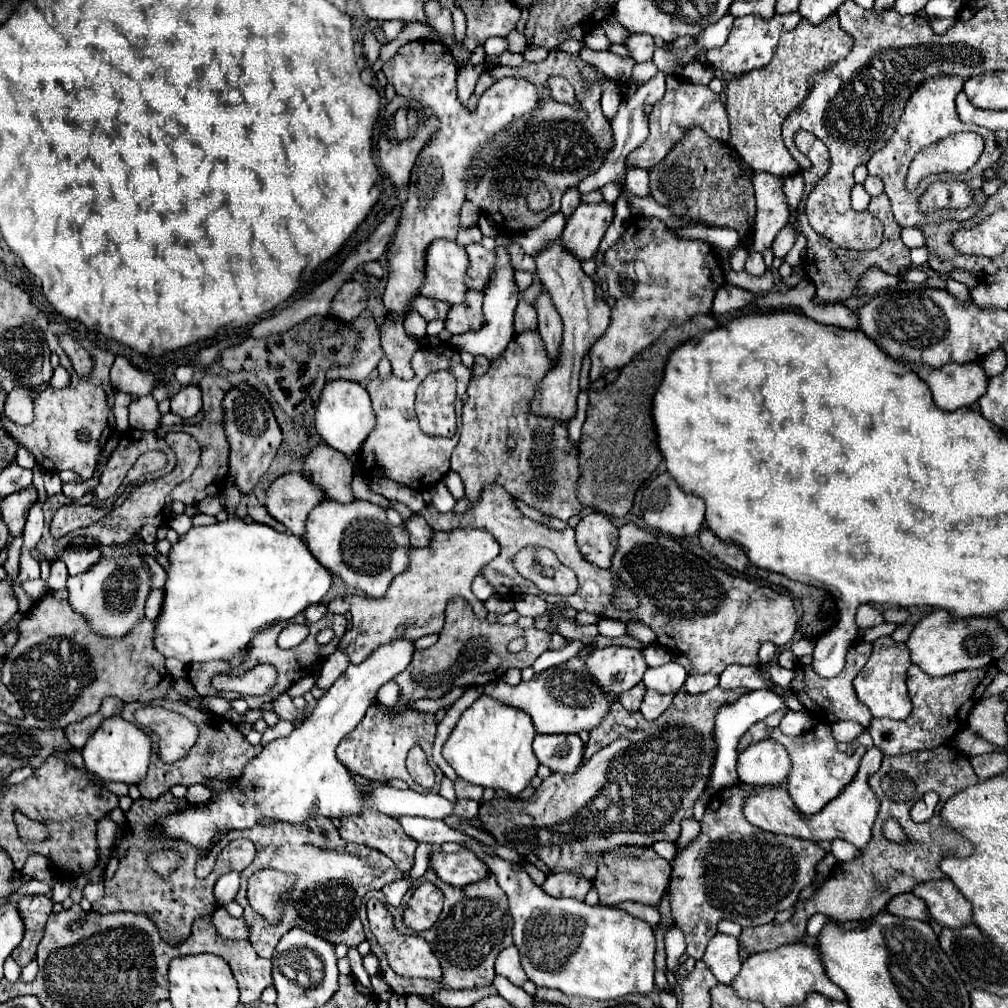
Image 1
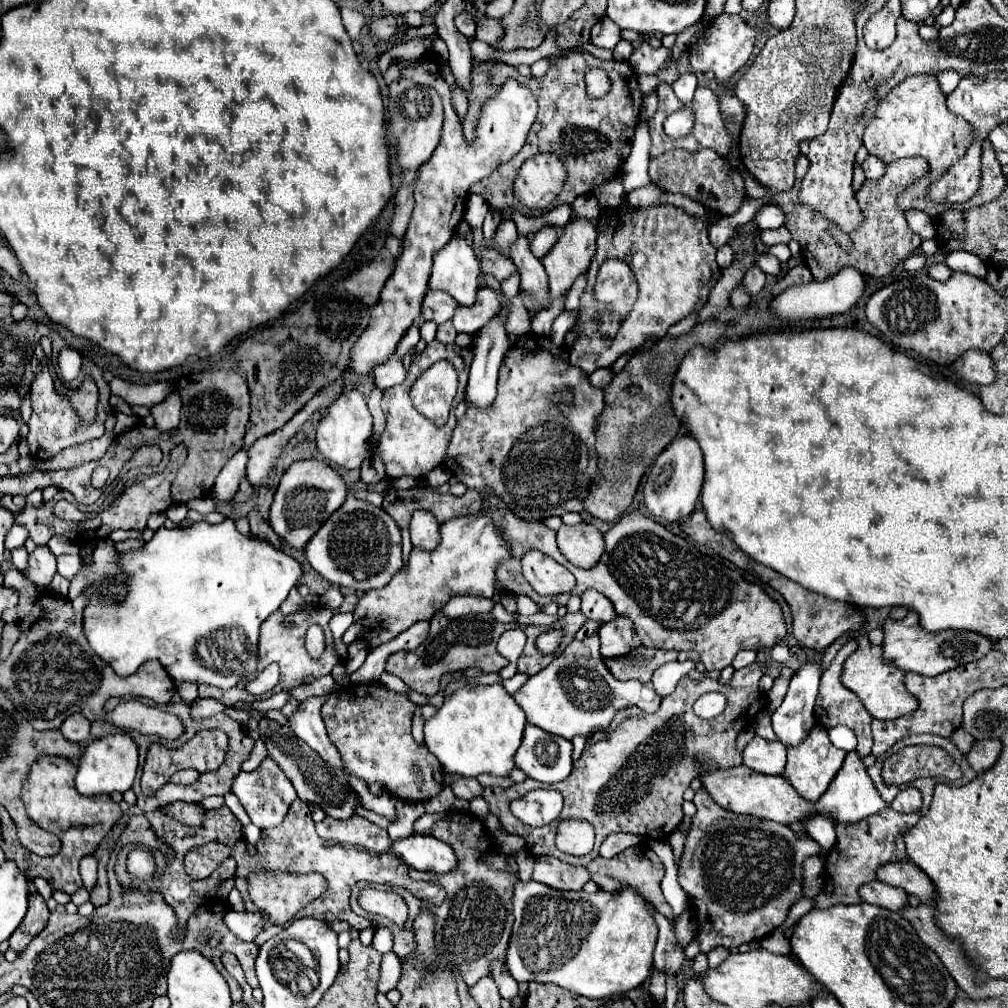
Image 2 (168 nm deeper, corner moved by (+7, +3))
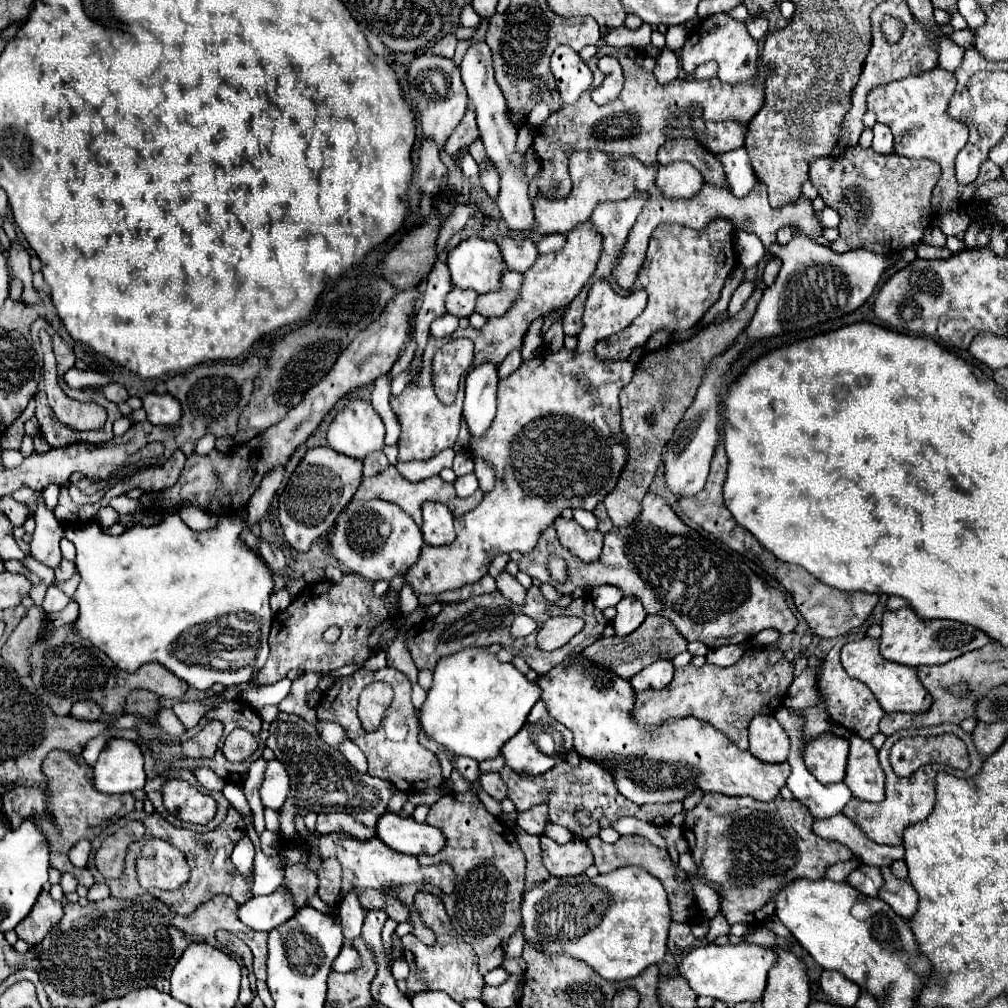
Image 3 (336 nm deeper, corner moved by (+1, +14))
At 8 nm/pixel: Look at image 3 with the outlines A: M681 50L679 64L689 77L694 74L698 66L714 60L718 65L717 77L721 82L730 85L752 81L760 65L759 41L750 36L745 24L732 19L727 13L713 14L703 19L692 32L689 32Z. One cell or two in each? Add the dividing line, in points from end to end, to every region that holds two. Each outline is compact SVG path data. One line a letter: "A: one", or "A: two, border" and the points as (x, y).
A: one

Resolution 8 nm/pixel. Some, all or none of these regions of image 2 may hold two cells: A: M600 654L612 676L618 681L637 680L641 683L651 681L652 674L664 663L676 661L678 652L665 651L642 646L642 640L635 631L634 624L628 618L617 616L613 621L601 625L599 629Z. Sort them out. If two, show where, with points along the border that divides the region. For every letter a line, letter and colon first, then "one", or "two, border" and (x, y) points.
A: two, border (643, 646), (639, 646), (624, 656), (604, 660)

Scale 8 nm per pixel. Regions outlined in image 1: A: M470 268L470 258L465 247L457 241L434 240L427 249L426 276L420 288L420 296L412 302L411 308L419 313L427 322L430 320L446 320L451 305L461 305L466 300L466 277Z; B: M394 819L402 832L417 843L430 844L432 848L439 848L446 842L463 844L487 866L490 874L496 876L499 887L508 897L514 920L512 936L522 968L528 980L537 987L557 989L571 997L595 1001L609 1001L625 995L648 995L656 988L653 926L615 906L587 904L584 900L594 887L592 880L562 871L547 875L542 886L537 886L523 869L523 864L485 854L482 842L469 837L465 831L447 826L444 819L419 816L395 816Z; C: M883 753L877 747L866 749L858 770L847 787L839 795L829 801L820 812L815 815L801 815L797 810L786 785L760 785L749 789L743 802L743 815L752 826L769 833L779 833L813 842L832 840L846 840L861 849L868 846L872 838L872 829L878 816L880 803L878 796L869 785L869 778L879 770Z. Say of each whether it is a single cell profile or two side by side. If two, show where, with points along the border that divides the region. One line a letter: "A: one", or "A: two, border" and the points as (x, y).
A: two, border (420, 295), (446, 301), (450, 305)
B: two, border (542, 886), (542, 889), (549, 895), (575, 897), (583, 901)
C: one

